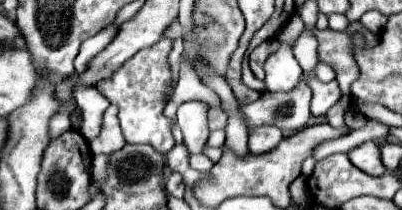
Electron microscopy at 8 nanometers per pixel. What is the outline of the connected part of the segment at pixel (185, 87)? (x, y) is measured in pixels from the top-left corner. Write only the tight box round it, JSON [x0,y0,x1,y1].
[165,57,221,144]

